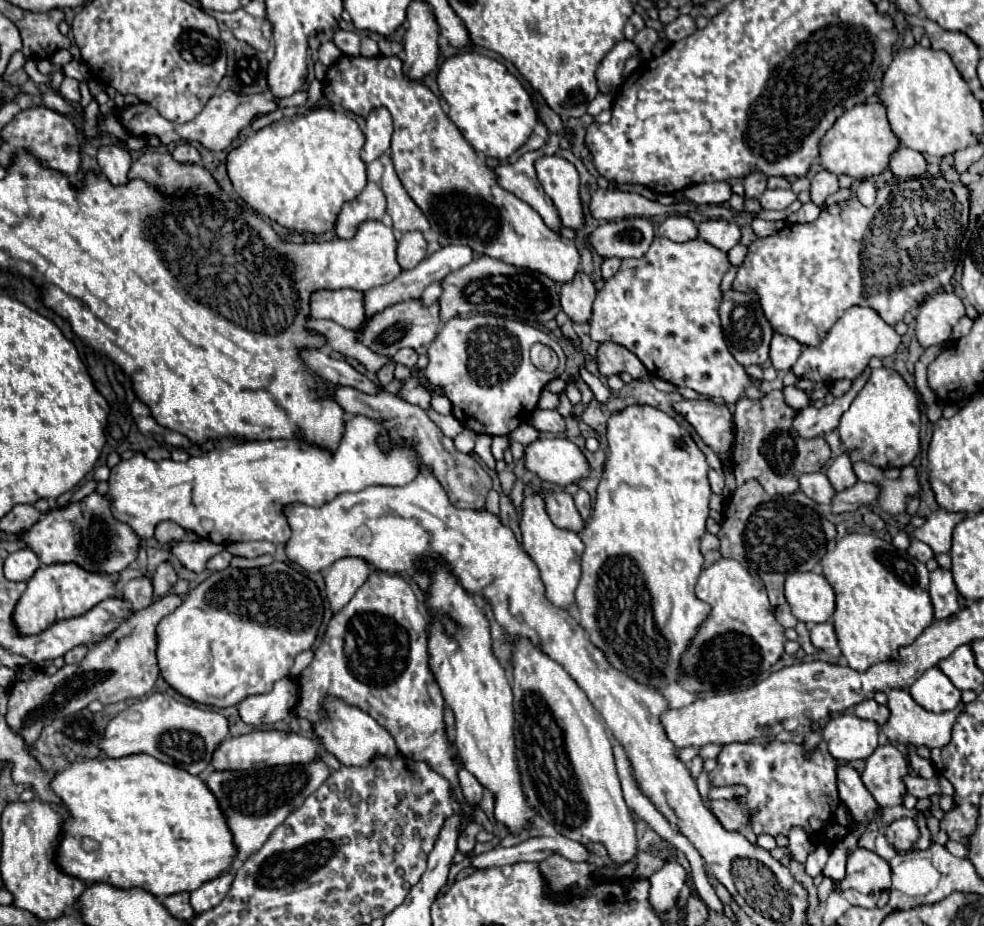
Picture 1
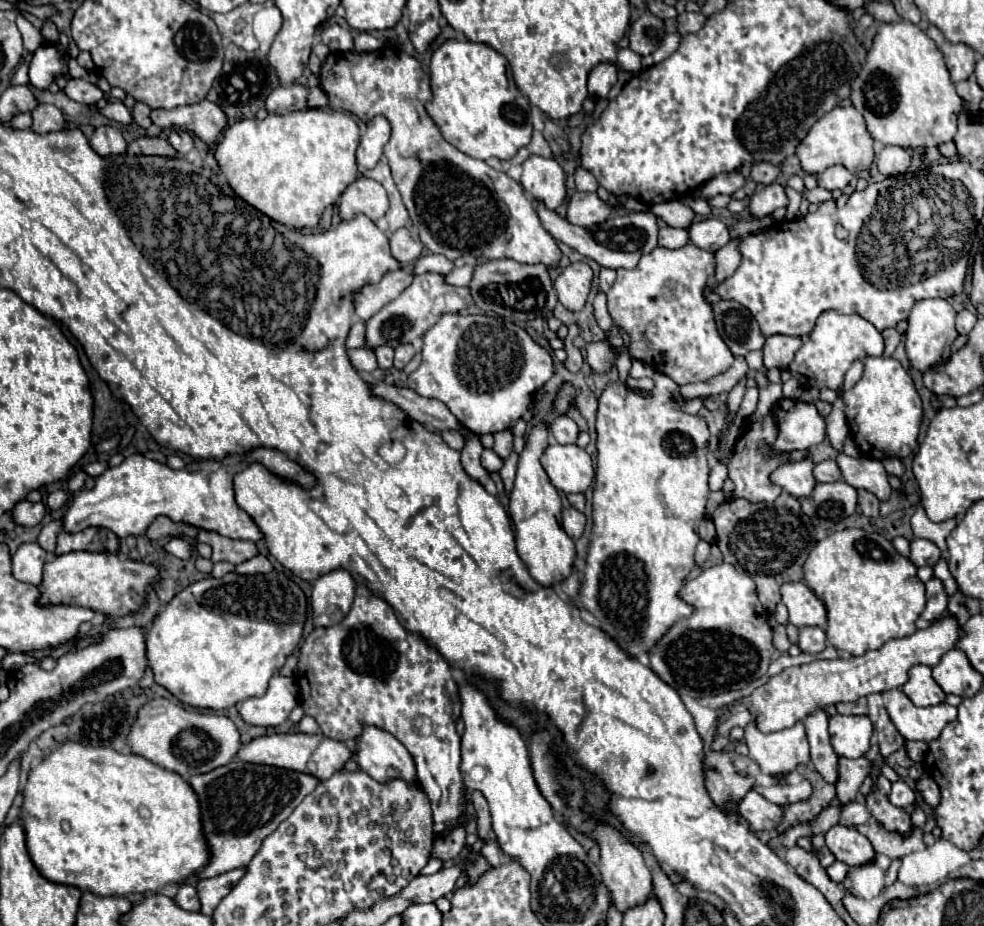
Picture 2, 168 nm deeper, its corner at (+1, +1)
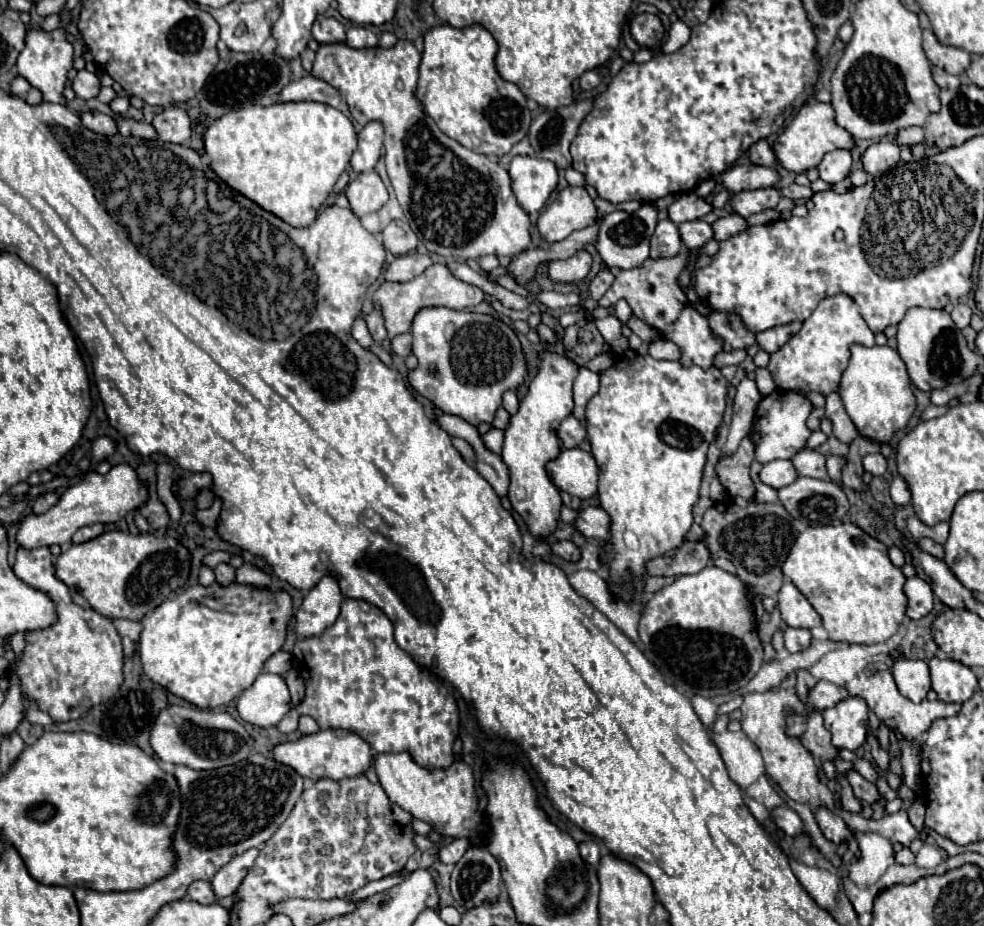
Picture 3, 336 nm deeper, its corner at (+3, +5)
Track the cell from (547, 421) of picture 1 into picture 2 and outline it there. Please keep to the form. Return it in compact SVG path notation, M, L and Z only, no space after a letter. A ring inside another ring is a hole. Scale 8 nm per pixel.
M558 415L552 425L550 425L550 431L552 435L556 437L558 443L566 445L566 443L576 443L576 437L578 437L578 427L572 419L568 419L566 415Z

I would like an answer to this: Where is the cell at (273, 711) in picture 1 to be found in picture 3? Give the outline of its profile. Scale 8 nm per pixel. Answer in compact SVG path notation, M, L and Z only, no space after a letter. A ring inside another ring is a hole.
M260 673L256 681L236 699L238 713L244 721L258 727L274 727L292 709L290 691L284 677Z

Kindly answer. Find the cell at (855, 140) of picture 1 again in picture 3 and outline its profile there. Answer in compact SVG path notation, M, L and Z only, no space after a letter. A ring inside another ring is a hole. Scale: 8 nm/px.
M816 101L814 105L812 105L812 103L806 103L804 107L800 107L800 109L796 111L796 115L788 121L788 125L784 127L784 131L782 131L782 133L778 135L778 139L774 141L772 151L774 151L778 163L780 163L784 169L794 171L794 173L804 173L804 171L808 171L810 167L818 167L820 161L822 161L822 157L824 157L824 153L834 151L834 149L838 149L838 147L840 147L840 149L852 149L852 147L854 147L854 139L852 139L852 135L850 135L848 131L844 131L842 127L836 125L832 105L830 105L830 103L820 103L820 101Z

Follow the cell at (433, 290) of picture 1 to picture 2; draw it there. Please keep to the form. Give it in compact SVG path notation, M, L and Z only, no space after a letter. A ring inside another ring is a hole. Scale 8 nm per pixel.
M464 265L464 267L460 267L460 269L450 271L450 275L444 275L444 279L446 279L446 283L450 283L450 285L464 287L464 285L468 285L468 281L472 279L472 271L474 271L474 265Z

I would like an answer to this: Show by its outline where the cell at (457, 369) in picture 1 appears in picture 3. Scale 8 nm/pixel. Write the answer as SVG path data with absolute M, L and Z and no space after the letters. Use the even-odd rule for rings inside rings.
M426 307L416 313L416 319L412 321L412 335L414 335L412 353L418 359L418 369L410 371L408 377L410 385L420 395L438 405L444 413L462 417L472 425L478 425L480 421L492 423L496 409L502 405L502 393L506 389L516 389L526 377L526 361L516 333L508 325L496 321L490 315L454 311L446 307ZM428 365L436 365L438 375L430 375Z

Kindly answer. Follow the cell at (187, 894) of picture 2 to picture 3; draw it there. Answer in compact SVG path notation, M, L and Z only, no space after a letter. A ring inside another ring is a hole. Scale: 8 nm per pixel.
M196 881L190 885L188 889L188 897L196 903L202 903L202 905L210 905L210 903L216 903L216 895L212 891L212 885L210 881Z

